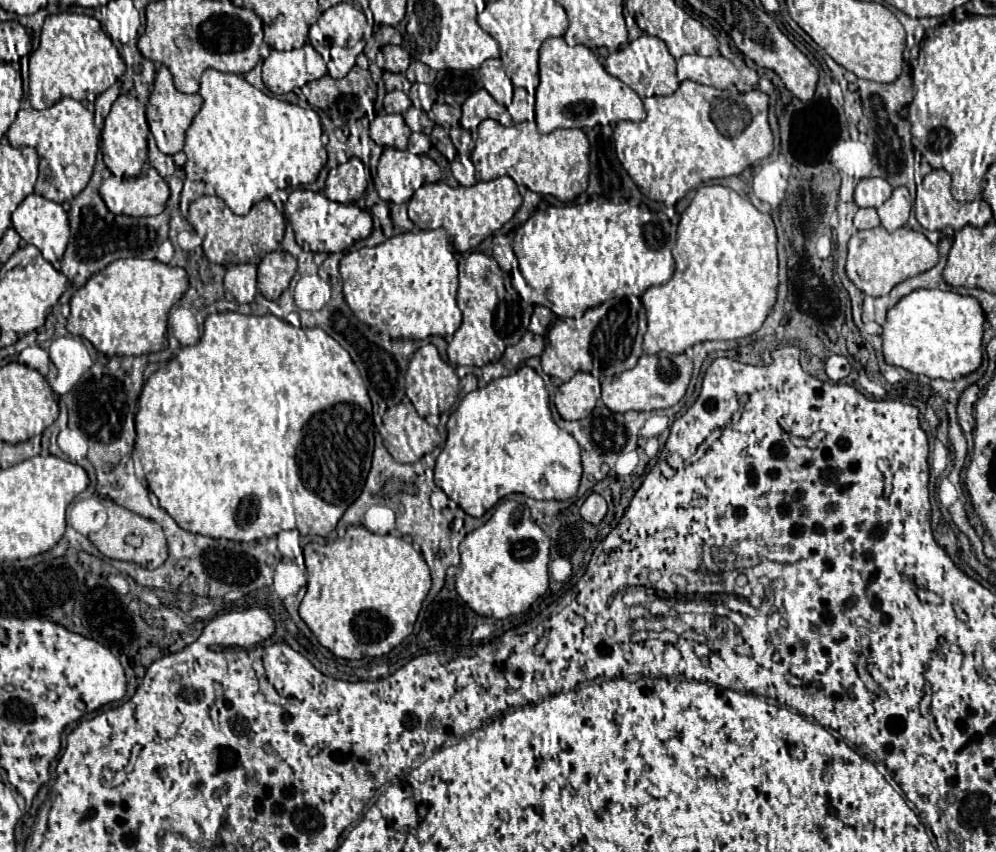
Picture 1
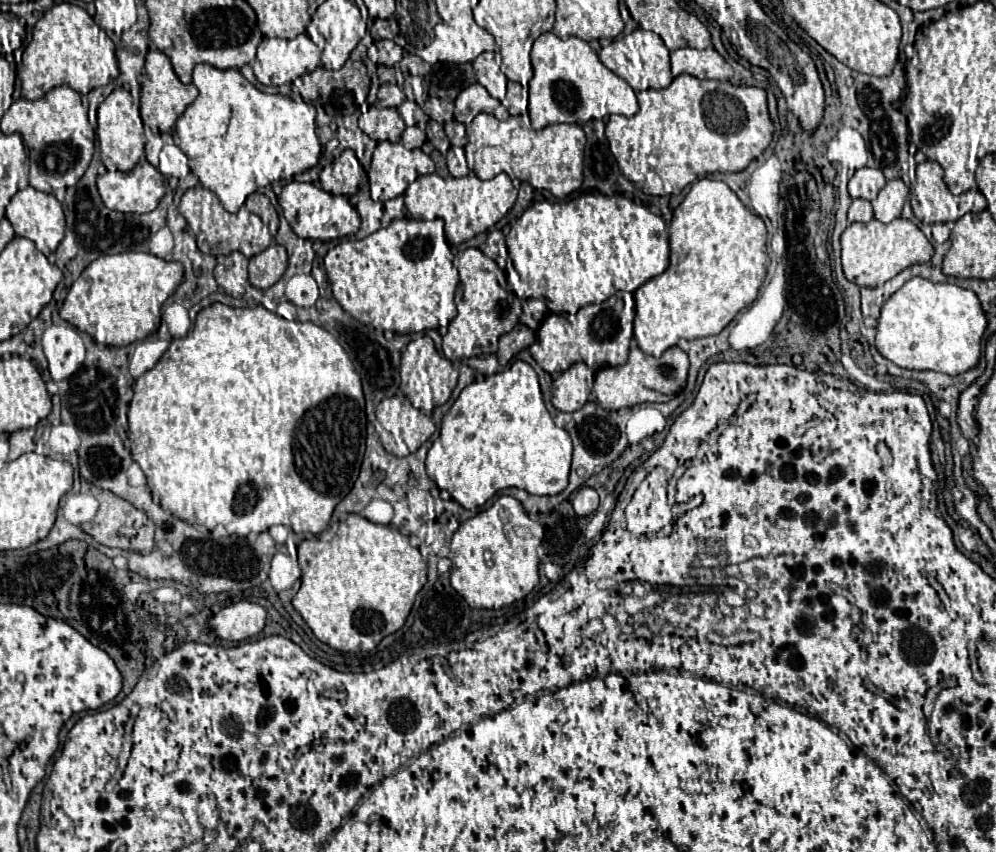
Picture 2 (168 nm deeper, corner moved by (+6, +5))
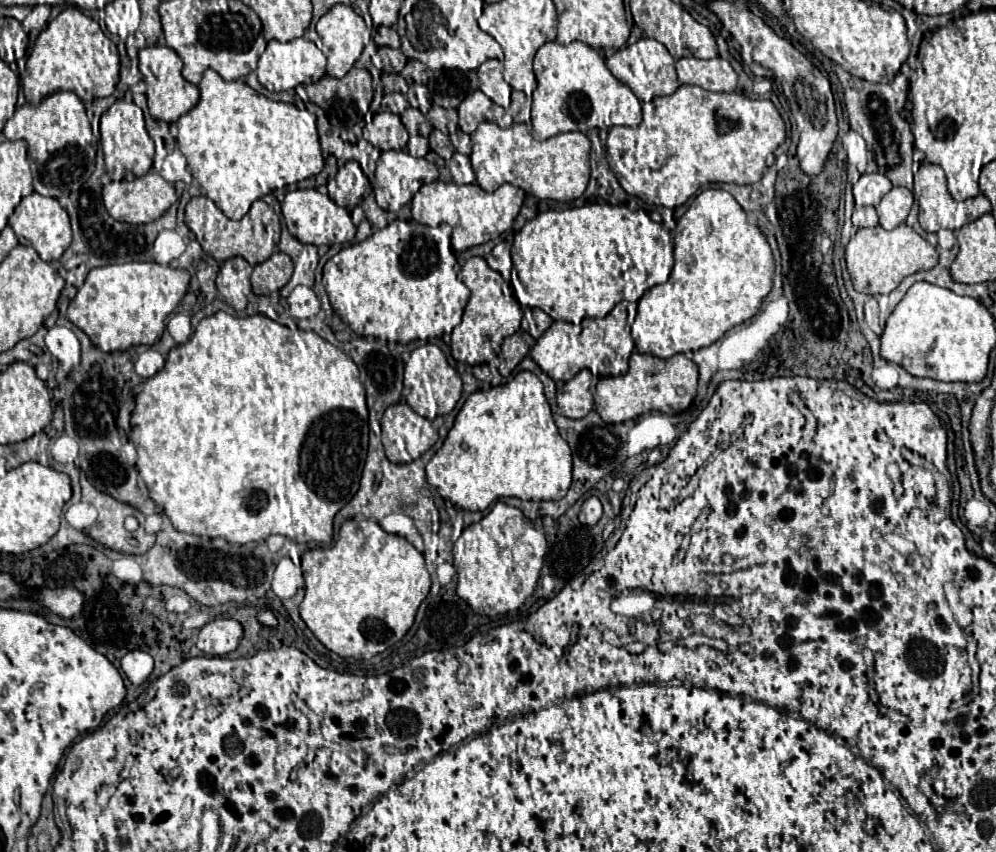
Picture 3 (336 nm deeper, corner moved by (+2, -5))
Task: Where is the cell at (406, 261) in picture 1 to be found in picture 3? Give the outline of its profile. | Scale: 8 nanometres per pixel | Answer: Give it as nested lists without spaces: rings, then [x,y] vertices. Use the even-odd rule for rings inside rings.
[[[394,220],[378,234],[372,234],[360,244],[344,246],[324,266],[322,284],[328,292],[334,312],[360,336],[376,336],[408,344],[412,340],[430,340],[450,336],[460,324],[470,290],[458,278],[460,266],[450,246],[450,226],[440,224],[436,228],[418,224],[414,220]]]

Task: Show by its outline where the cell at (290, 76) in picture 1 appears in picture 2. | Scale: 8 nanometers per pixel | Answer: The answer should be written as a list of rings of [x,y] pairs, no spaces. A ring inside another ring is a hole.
[[[298,34],[292,40],[284,40],[284,38],[264,38],[258,46],[256,52],[256,60],[252,62],[254,74],[256,78],[264,84],[264,86],[280,86],[280,84],[288,84],[294,78],[300,78],[304,74],[310,74],[318,68],[320,64],[320,54],[322,50],[308,38],[308,34]]]

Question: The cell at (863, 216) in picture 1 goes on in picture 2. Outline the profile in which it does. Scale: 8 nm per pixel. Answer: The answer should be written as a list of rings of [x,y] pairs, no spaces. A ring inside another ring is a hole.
[[[854,200],[850,210],[848,210],[848,220],[850,222],[870,222],[874,218],[872,204],[868,200]]]

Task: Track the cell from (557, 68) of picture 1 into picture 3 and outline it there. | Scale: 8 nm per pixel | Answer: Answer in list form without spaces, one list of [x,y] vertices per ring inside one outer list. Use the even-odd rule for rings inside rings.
[[[546,42],[536,52],[534,74],[538,88],[532,100],[532,136],[536,140],[546,140],[562,132],[588,132],[616,124],[638,126],[642,122],[640,100],[626,84],[610,74],[598,52],[584,42],[572,42],[568,46]]]

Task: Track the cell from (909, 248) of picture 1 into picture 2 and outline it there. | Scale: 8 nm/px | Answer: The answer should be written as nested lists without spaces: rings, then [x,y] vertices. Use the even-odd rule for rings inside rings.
[[[896,218],[888,224],[878,220],[870,220],[866,224],[854,222],[842,232],[840,243],[841,262],[846,278],[858,286],[870,288],[884,286],[884,282],[900,274],[904,268],[928,262],[934,254],[934,248],[930,240],[922,234],[922,230],[914,222],[904,218]]]

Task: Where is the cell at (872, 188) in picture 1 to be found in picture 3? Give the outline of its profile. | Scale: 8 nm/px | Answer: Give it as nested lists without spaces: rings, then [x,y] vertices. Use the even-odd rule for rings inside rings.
[[[862,174],[854,186],[856,206],[878,206],[890,190],[892,184],[884,174]]]

